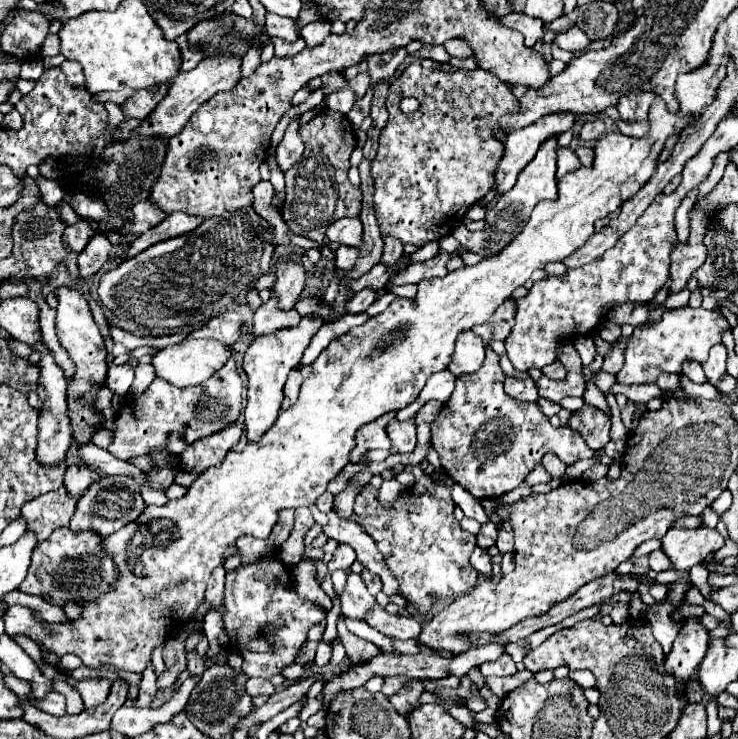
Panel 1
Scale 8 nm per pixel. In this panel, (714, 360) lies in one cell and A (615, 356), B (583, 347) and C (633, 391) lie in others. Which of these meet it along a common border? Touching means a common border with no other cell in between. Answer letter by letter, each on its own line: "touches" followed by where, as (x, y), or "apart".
A: apart
B: apart
C: apart

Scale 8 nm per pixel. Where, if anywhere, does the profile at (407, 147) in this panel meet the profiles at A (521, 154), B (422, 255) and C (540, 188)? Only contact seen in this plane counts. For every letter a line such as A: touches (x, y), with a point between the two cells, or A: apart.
A: touches (497, 163)
B: touches (429, 242)
C: touches (455, 227)

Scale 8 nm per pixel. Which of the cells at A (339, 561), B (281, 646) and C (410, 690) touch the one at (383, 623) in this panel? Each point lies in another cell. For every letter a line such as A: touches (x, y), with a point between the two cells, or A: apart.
A: apart
B: apart
C: apart

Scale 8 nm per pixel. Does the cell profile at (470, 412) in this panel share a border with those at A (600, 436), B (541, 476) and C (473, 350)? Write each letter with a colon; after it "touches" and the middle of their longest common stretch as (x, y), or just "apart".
A: touches (583, 437)
B: touches (531, 470)
C: touches (476, 370)

